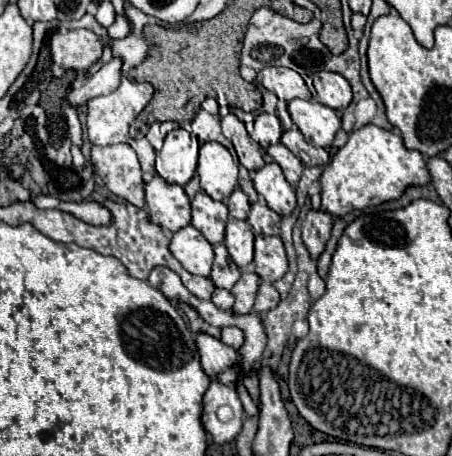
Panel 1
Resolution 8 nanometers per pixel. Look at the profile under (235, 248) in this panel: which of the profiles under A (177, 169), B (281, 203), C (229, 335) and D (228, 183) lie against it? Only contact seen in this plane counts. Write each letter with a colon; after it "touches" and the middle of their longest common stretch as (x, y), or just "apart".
A: apart
B: apart
C: apart
D: apart

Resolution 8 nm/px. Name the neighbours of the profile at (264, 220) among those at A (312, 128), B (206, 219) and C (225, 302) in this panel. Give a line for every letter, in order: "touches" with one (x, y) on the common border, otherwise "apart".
A: apart
B: apart
C: apart

